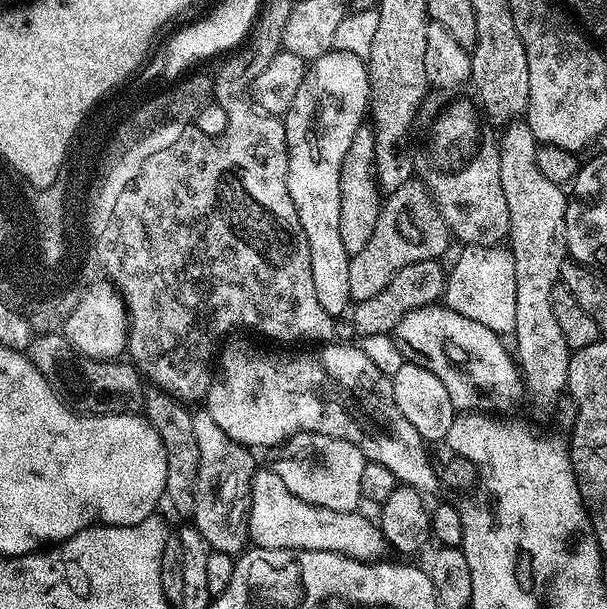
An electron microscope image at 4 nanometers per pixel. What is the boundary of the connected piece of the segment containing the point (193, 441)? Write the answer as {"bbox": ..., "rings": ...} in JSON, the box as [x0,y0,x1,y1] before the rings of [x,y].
{"bbox":[143,388,198,516],"rings":[[[155,388],[149,389],[144,395],[143,417],[158,432],[162,440],[162,448],[166,448],[166,488],[164,489],[167,501],[172,501],[172,506],[180,514],[188,516],[196,513],[196,481],[198,480],[198,439],[194,436],[193,411],[178,398],[172,398],[164,391]]]}

